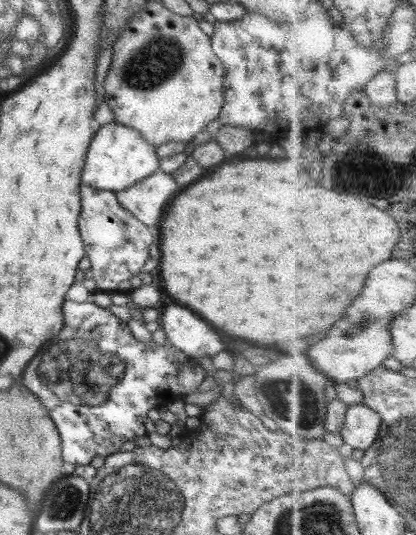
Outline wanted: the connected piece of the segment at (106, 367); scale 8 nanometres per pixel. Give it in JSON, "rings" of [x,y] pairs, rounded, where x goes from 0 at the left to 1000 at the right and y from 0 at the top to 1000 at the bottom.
{"rings":[[[151,561],[144,576],[151,591],[147,615],[99,643],[89,660],[60,680],[50,716],[118,768],[144,817],[149,862],[156,865],[209,869],[224,854],[281,847],[300,824],[353,813],[344,800],[353,768],[469,733],[495,703],[474,671],[445,665],[409,645],[387,647],[368,636],[329,639],[300,602],[224,564]]]}

